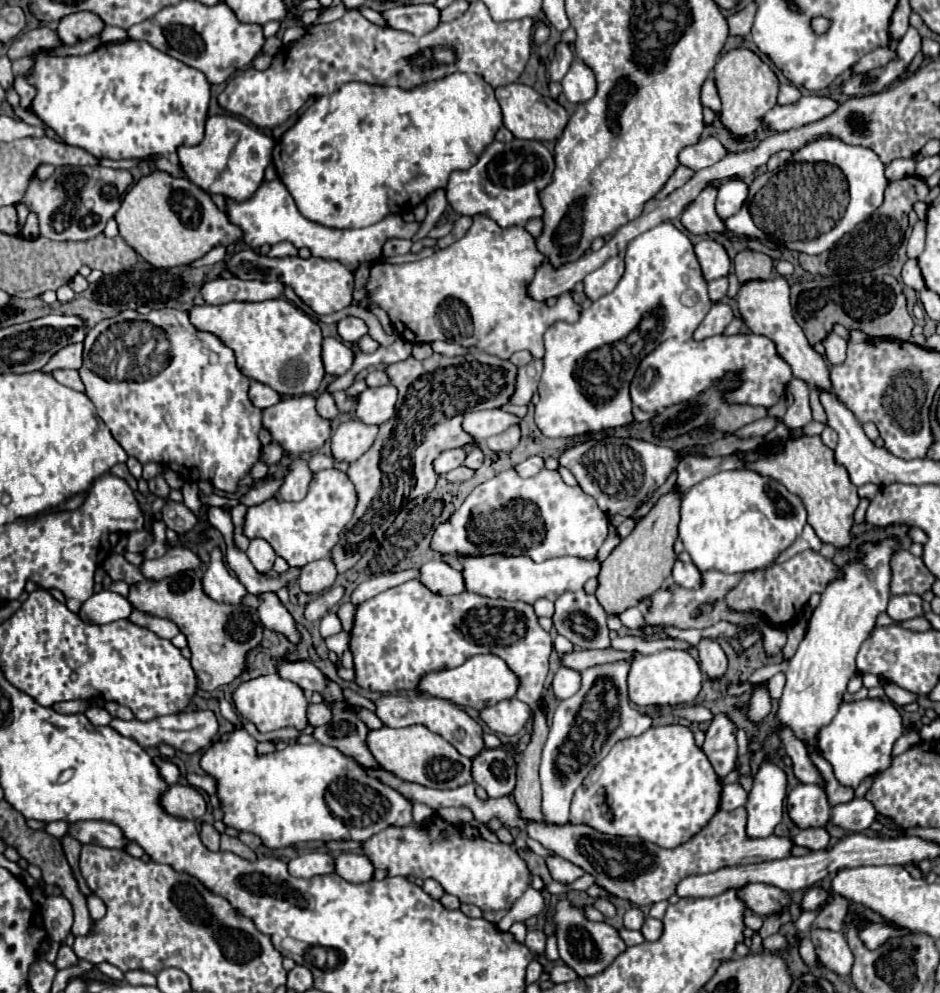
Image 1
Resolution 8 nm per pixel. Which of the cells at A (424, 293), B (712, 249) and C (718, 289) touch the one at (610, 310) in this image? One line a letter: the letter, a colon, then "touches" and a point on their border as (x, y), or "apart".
A: touches (552, 324)
B: touches (699, 264)
C: touches (708, 294)

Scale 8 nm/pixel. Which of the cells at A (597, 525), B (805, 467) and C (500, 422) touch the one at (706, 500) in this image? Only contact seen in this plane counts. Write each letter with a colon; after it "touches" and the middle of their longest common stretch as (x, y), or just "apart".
A: apart
B: touches (784, 487)
C: apart

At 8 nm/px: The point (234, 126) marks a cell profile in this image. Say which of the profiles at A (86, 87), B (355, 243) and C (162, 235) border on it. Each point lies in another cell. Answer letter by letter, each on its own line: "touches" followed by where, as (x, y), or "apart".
A: touches (198, 142)
B: touches (245, 199)
C: touches (197, 185)

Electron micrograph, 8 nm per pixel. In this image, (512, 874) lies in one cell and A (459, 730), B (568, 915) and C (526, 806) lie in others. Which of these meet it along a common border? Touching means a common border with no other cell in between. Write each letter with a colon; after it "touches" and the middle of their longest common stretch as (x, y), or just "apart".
A: apart
B: apart
C: apart

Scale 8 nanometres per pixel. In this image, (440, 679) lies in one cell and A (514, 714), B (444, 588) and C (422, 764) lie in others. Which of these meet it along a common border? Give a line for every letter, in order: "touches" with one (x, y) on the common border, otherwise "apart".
A: touches (496, 702)
B: apart
C: apart

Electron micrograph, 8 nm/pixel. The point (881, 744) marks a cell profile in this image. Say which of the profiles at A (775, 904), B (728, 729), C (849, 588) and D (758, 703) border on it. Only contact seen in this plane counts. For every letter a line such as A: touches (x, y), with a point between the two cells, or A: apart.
A: apart
B: apart
C: touches (826, 725)
D: apart

